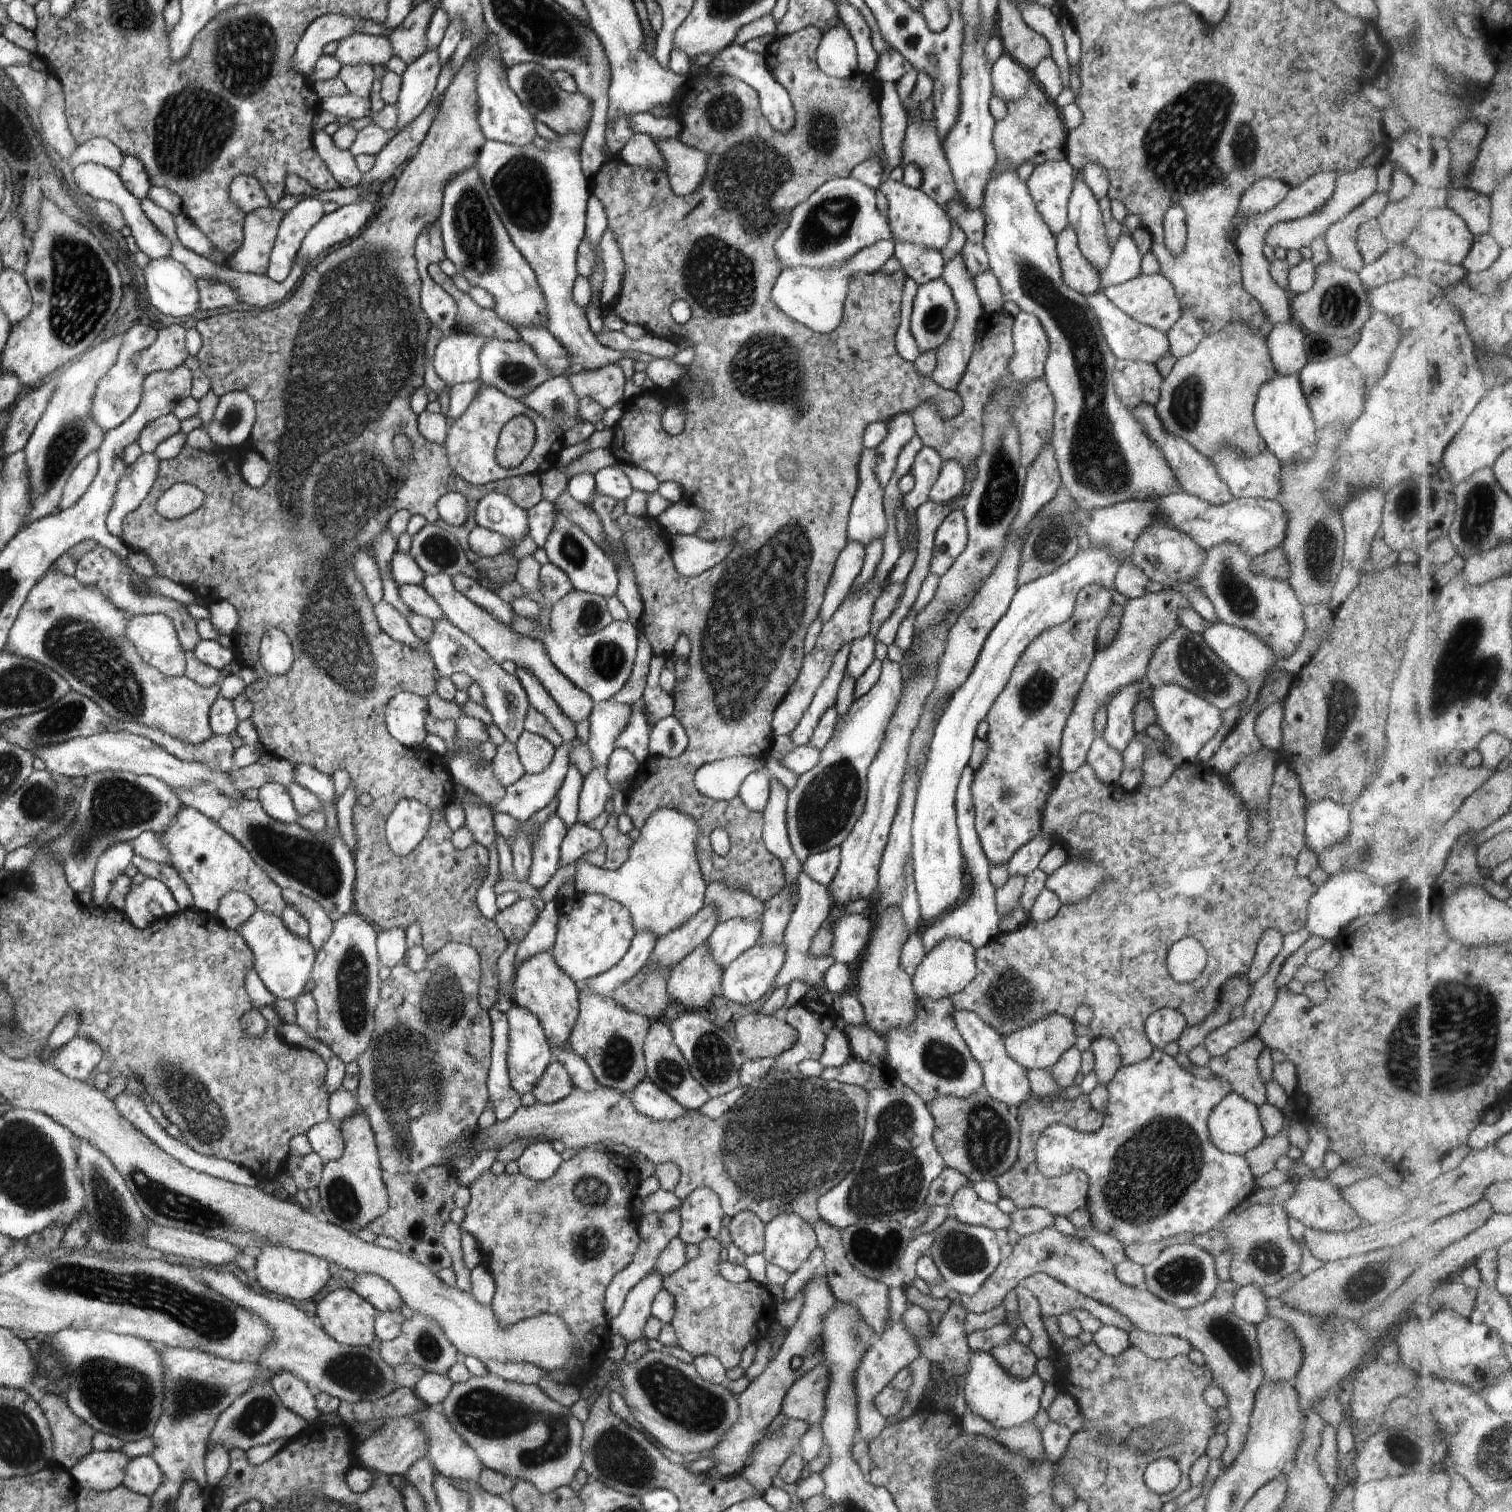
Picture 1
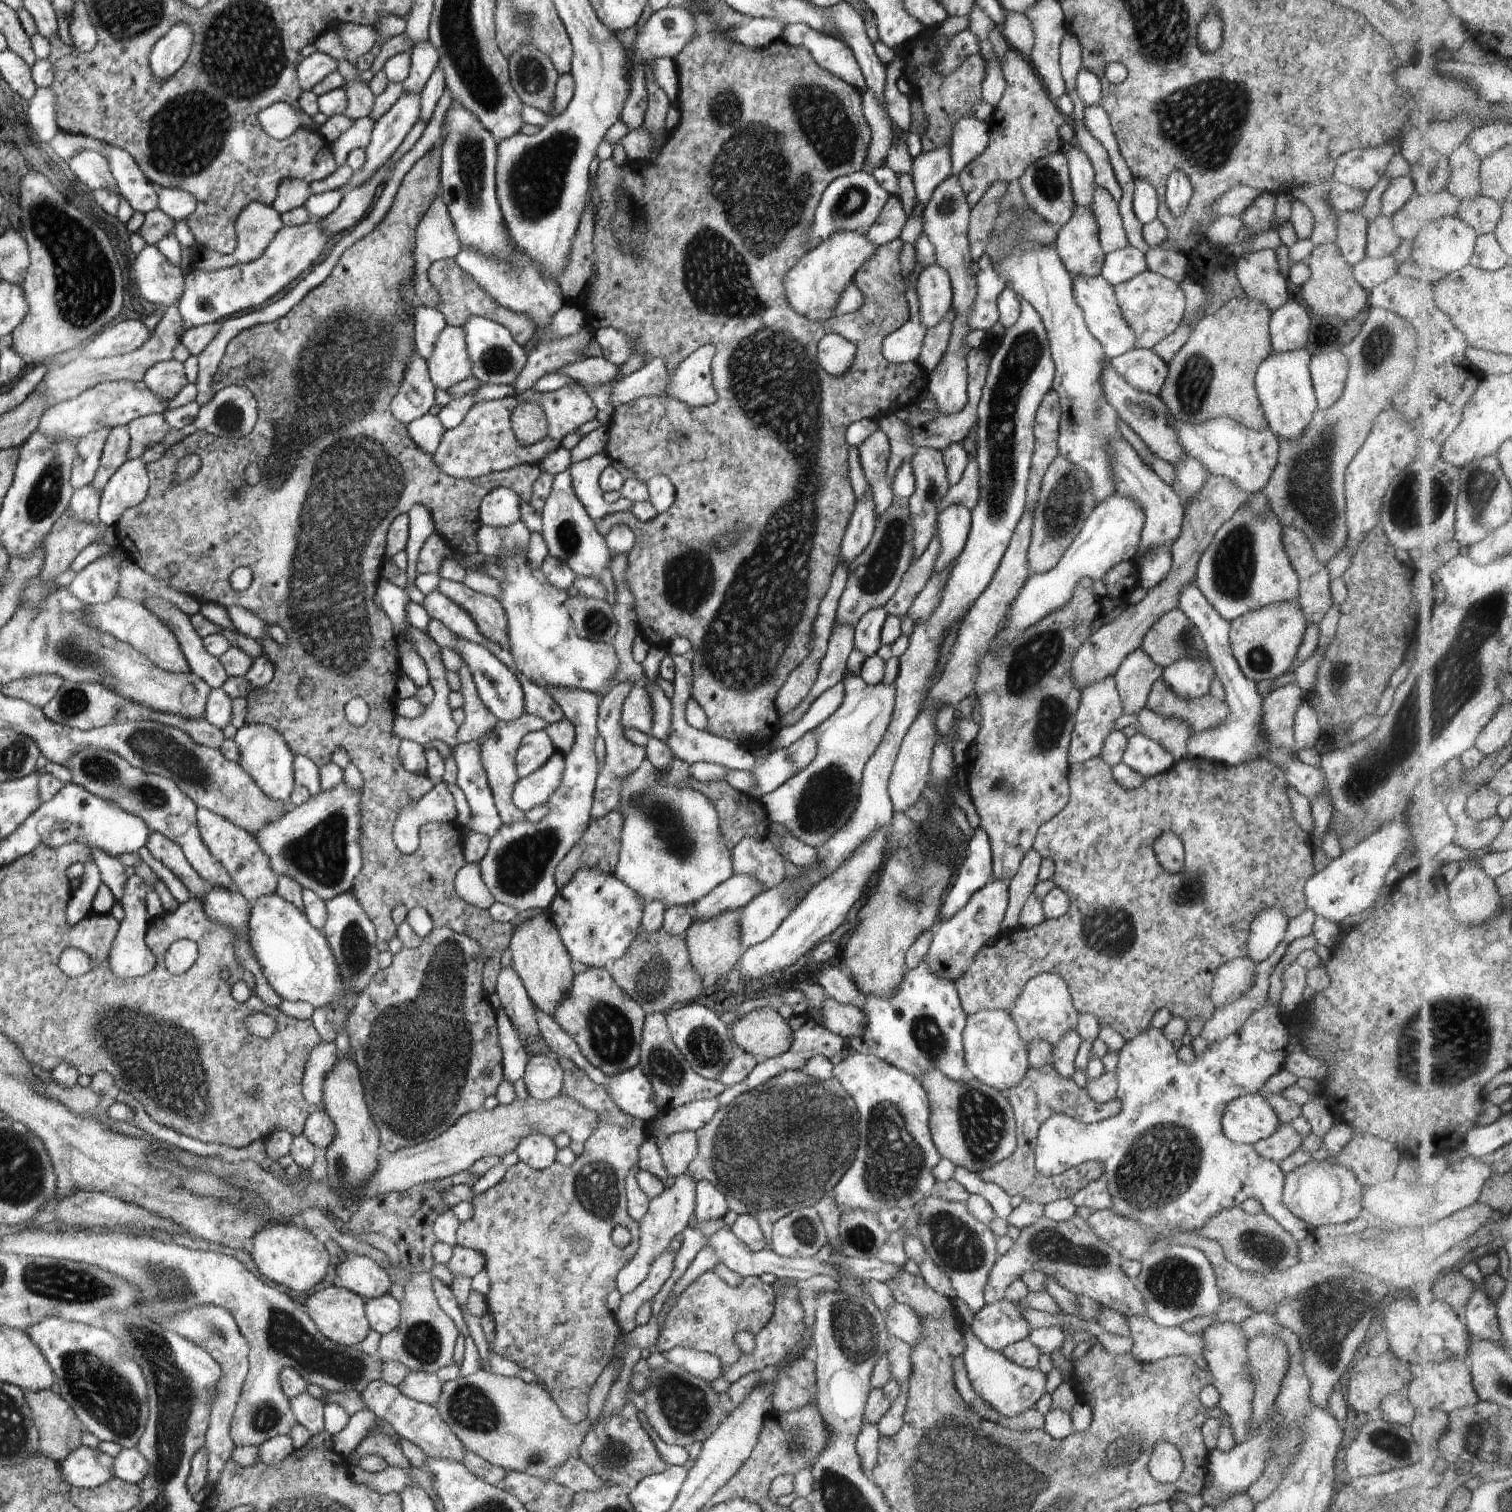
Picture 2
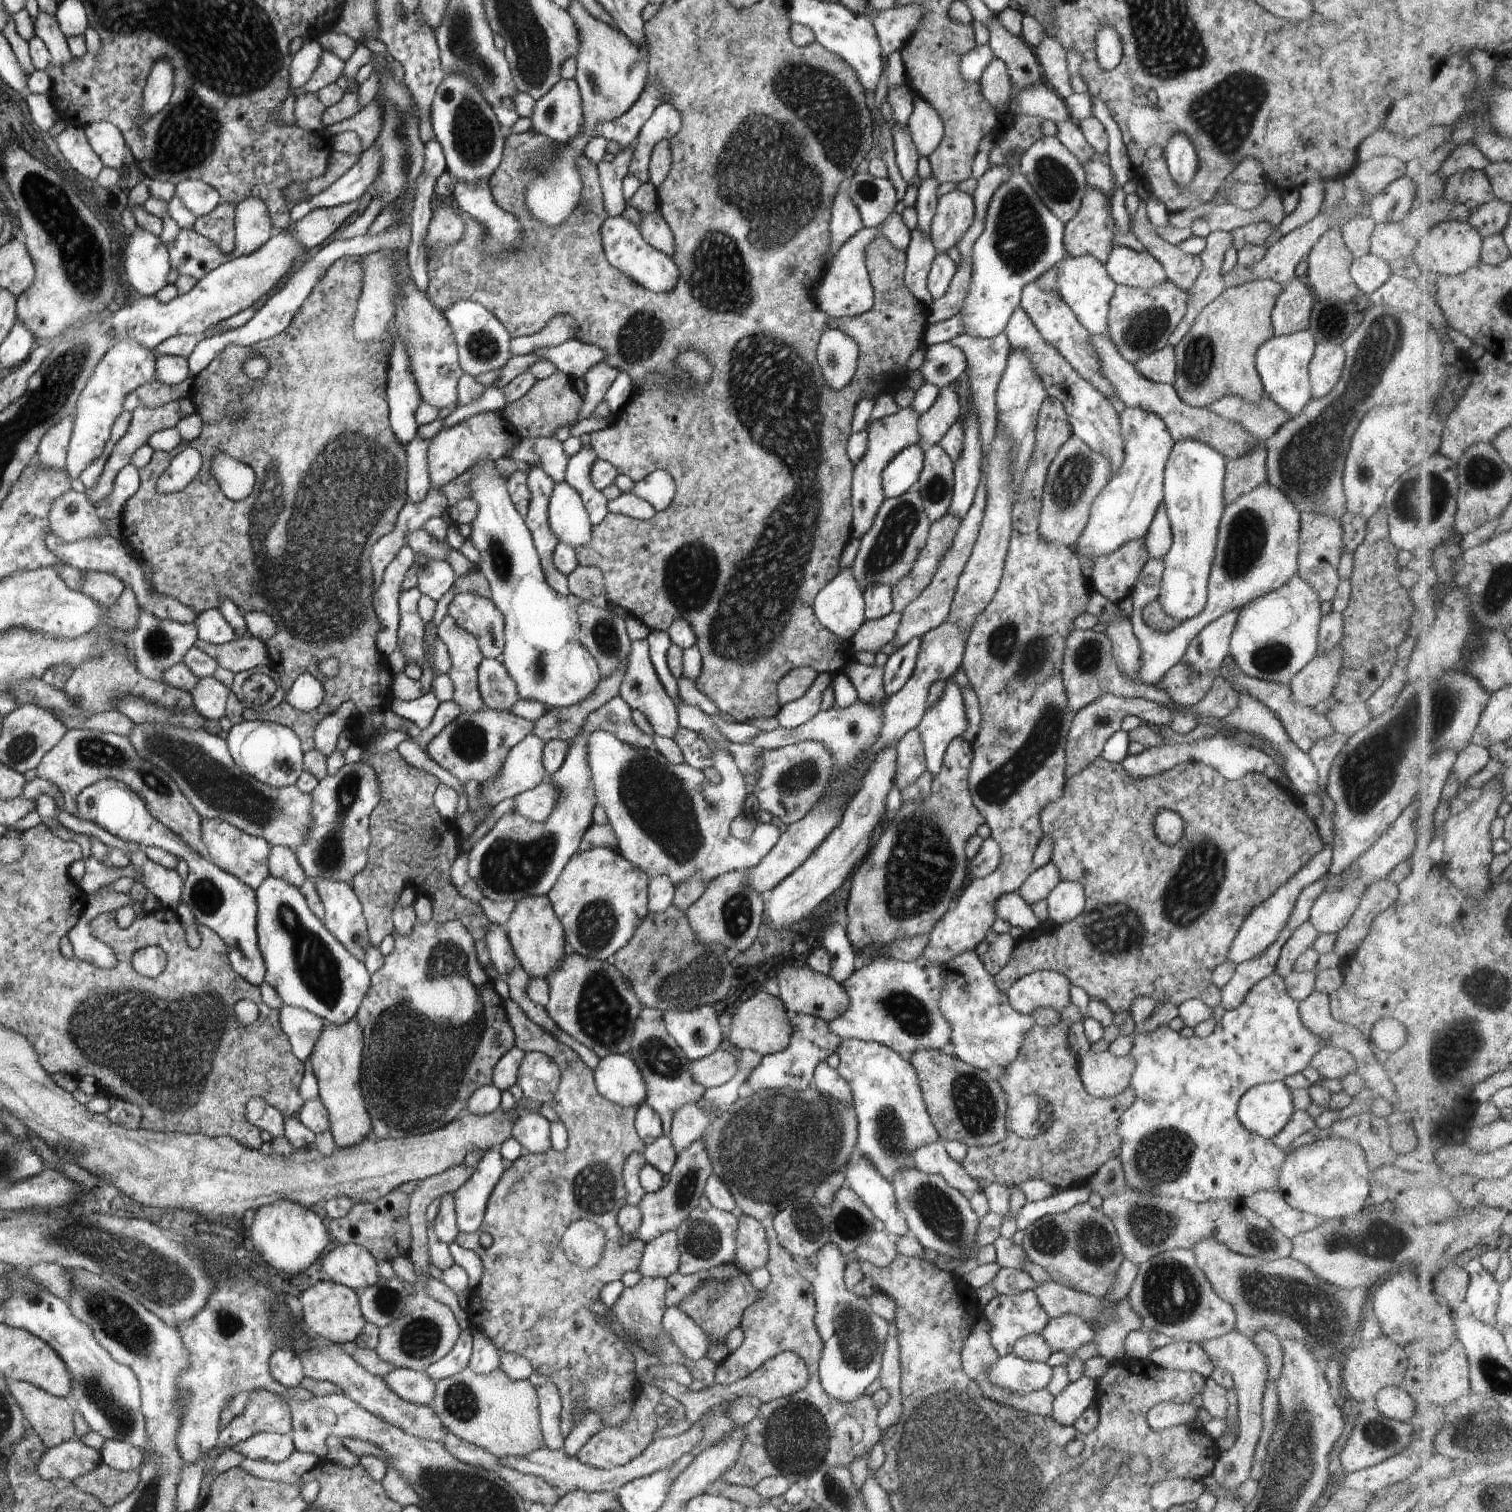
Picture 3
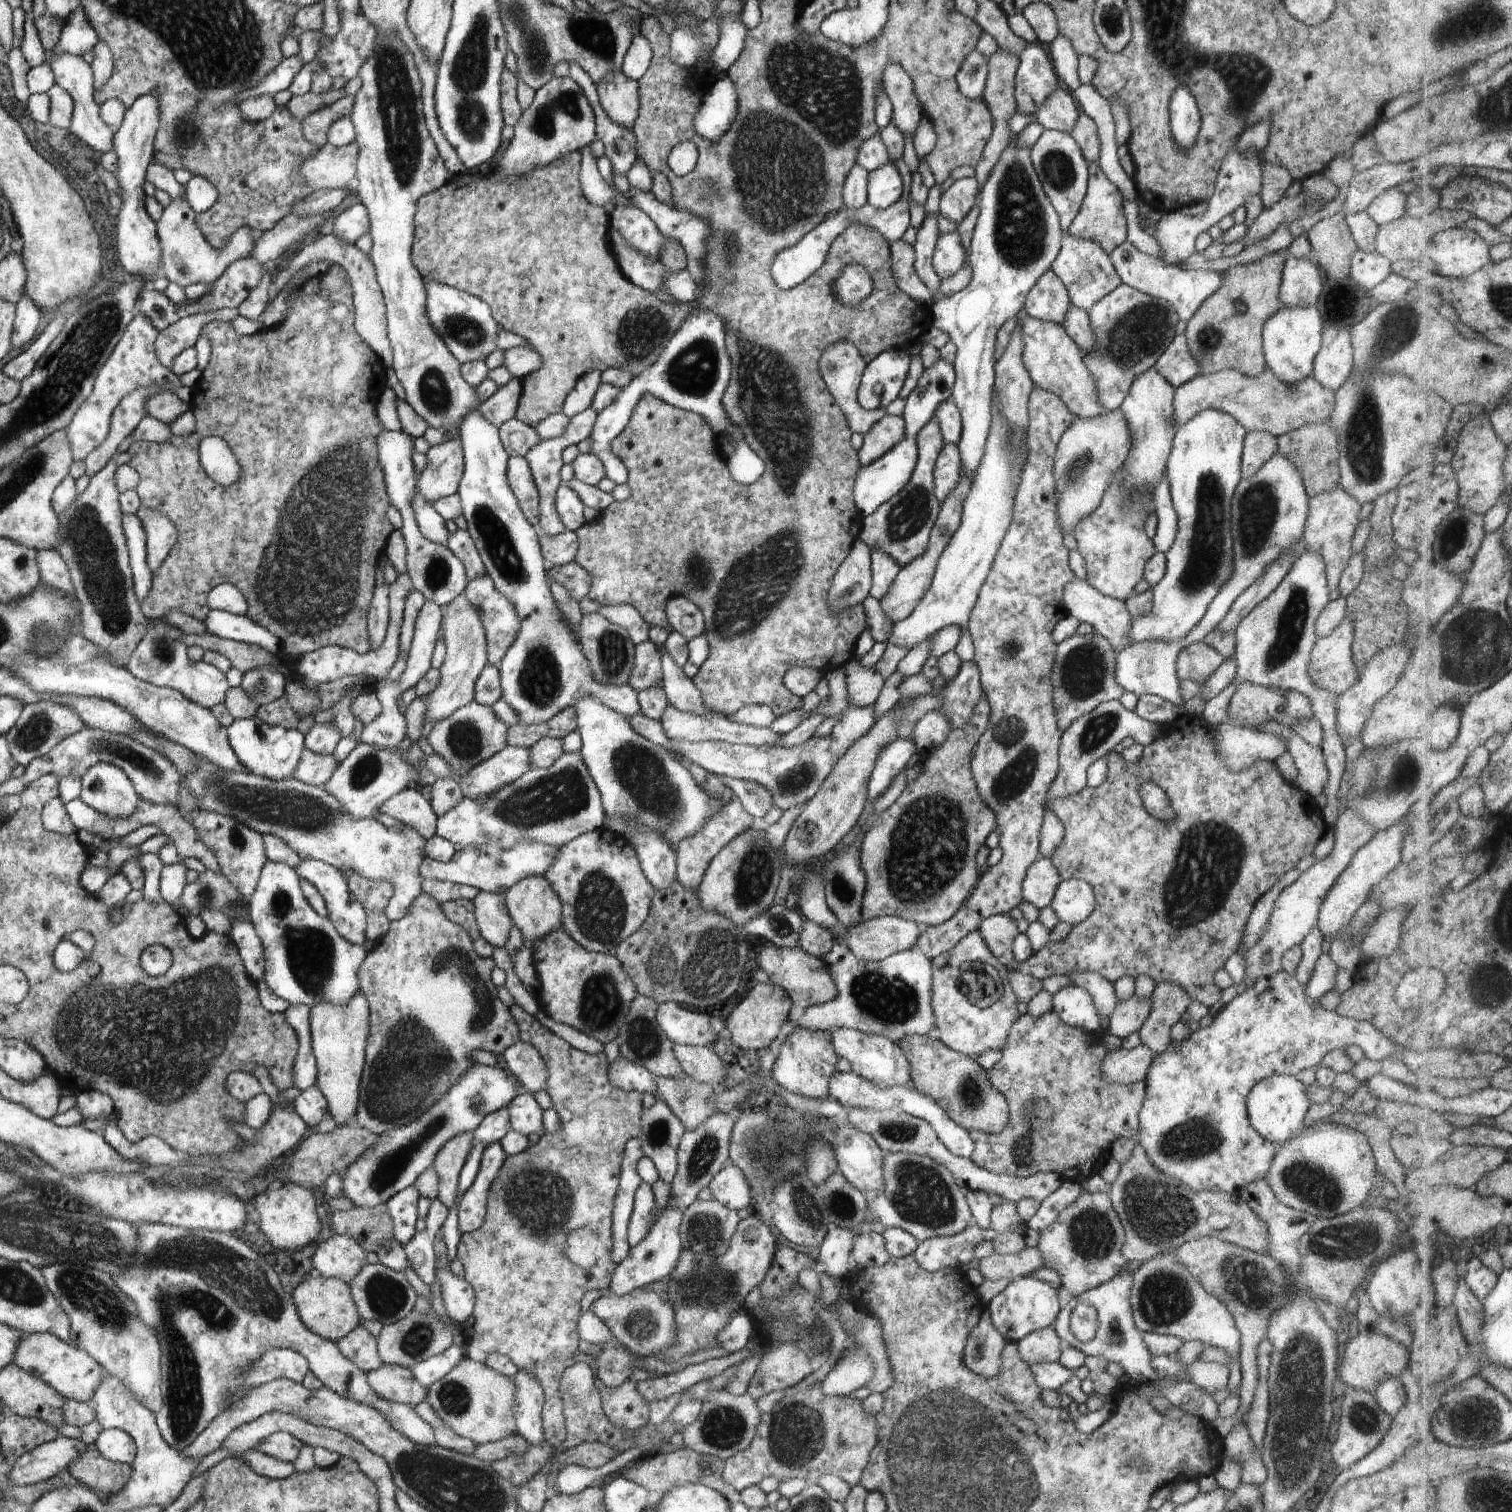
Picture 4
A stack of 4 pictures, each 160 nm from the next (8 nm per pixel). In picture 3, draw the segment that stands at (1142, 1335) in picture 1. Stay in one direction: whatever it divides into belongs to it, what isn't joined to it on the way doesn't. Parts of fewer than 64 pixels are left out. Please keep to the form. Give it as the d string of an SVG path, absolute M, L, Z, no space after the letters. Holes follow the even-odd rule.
M1052 1280L1042 1286L1033 1288L1034 1294L1050 1319L1060 1315L1078 1315L1082 1317L1095 1332L1098 1353L1107 1359L1108 1363L1120 1359L1125 1355L1125 1338L1130 1331L1144 1329L1142 1319L1135 1313L1128 1297L1114 1296L1110 1298L1095 1297ZM1237 1330L1215 1339L1200 1341L1199 1347L1210 1357L1216 1369L1226 1370L1235 1381L1239 1404L1239 1430L1234 1446L1219 1454L1214 1465L1213 1476L1226 1490L1236 1490L1248 1480L1253 1465L1255 1448L1263 1429L1263 1396L1268 1380L1268 1367L1262 1351Z

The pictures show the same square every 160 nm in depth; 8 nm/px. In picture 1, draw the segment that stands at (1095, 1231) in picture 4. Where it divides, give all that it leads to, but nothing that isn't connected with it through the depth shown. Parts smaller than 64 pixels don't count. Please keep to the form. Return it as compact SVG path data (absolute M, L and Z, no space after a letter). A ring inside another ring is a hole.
M1053 1226L1021 1237L1014 1244L1012 1254L1002 1260L994 1273L982 1284L978 1294L960 1295L960 1302L967 1313L986 1313L999 1308L1010 1290L1019 1287L1020 1282L1030 1276L1043 1273L1056 1282L1072 1288L1075 1292L1092 1298L1104 1306L1114 1308L1130 1323L1143 1332L1158 1335L1175 1335L1190 1342L1192 1349L1198 1350L1205 1357L1205 1365L1212 1372L1212 1382L1224 1390L1228 1396L1230 1422L1226 1431L1226 1445L1222 1450L1220 1462L1222 1470L1232 1466L1232 1460L1240 1456L1244 1448L1250 1420L1253 1414L1254 1400L1258 1388L1262 1386L1264 1373L1254 1325L1241 1320L1233 1312L1235 1292L1238 1287L1233 1281L1219 1282L1214 1296L1206 1304L1188 1310L1178 1310L1172 1304L1158 1300L1145 1290L1137 1290L1122 1284L1115 1274L1115 1265L1102 1256L1090 1242L1077 1237L1066 1236Z

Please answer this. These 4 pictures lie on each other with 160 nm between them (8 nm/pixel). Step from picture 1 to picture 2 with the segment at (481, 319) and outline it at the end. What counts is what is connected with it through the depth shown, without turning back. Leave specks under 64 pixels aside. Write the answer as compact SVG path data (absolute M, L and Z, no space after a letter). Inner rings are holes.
M440 259L434 262L429 268L428 278L432 286L437 290L441 302L437 309L444 315L445 321L450 326L462 327L463 324L472 315L479 316L485 319L490 319L492 322L497 322L499 325L505 326L506 330L514 337L514 340L525 346L535 335L535 326L524 315L516 314L502 308L496 304L487 294L476 284L476 281L470 274L463 271L454 259Z

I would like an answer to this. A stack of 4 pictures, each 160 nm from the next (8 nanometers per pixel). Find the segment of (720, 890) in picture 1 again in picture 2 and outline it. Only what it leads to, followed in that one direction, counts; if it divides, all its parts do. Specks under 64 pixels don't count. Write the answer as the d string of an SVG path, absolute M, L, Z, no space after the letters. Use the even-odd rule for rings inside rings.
M744 837L732 850L733 875L750 875L763 885L761 892L774 888L784 879L785 864L766 838L755 841Z

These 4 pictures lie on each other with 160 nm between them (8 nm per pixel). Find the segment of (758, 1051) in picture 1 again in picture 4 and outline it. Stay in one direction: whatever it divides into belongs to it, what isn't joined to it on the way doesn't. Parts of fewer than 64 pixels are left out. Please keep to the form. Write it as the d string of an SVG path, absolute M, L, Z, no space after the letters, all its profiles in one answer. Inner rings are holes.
M758 983L726 1019L731 1041L738 1048L751 1052L760 1050L760 1048L769 1049L778 1041L776 1036L782 1032L784 1024L794 1011L791 998L782 988L774 984Z

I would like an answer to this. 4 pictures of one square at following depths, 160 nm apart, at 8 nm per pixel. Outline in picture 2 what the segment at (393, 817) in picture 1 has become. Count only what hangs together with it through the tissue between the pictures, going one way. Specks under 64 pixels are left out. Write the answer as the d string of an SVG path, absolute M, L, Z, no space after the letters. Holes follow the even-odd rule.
M443 782L420 800L403 806L394 821L393 839L402 854L411 855L419 847L419 828L428 823L456 824L454 797Z

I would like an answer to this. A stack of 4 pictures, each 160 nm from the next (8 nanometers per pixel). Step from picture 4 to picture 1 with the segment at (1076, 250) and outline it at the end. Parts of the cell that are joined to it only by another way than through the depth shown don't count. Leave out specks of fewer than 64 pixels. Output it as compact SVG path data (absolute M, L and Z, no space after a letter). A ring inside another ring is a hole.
M1102 288L1098 292L1094 292L1094 294L1088 294L1085 298L1092 312L1096 314L1098 328L1102 330L1102 335L1104 340L1106 340L1106 344L1108 344L1108 348L1110 348L1117 360L1134 360L1156 365L1156 362L1162 356L1166 356L1168 350L1171 350L1167 334L1162 334L1162 332L1150 328L1150 326L1144 326L1144 324L1129 318L1122 310L1118 309L1118 306L1114 306L1104 294Z

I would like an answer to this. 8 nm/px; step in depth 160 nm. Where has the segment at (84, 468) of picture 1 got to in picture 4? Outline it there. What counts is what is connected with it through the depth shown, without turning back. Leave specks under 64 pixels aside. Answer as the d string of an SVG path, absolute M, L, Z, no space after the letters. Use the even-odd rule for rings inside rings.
M136 316L127 324L123 337L109 356L106 364L100 369L93 384L91 395L74 414L66 432L70 443L73 460L84 460L88 454L102 445L109 435L111 416L120 401L140 387L158 385L160 388L183 386L180 379L165 366L160 364L155 353L155 340L158 331L145 316Z

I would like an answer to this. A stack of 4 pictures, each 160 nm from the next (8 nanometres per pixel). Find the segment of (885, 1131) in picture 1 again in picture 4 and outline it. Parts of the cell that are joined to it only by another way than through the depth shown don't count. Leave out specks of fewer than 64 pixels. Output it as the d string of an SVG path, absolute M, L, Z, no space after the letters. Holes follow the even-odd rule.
M834 1029L831 1034L834 1050L840 1058L848 1060L852 1072L866 1080L873 1081L883 1089L902 1085L912 1089L915 1084L906 1055L898 1043L892 1042L882 1035L869 1035L854 1029Z

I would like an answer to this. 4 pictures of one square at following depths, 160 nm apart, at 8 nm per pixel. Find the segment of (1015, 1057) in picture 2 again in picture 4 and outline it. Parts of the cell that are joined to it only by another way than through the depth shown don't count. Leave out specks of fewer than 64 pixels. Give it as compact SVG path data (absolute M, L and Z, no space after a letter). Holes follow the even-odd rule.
M979 928L967 934L952 950L935 956L931 960L932 986L931 986L931 1005L935 1016L935 1027L940 1032L940 1041L952 1050L960 1054L969 1056L972 1060L977 1060L979 1055L988 1051L1003 1050L1006 1046L1009 1028L1022 1015L1016 1008L1017 998L1011 989L1009 976L1006 967L998 962L997 958L987 949L986 943L982 940ZM972 962L980 962L984 966L996 968L1000 974L1000 982L1004 986L1004 994L988 1008L978 1008L972 1004L960 990L960 968L970 966Z

